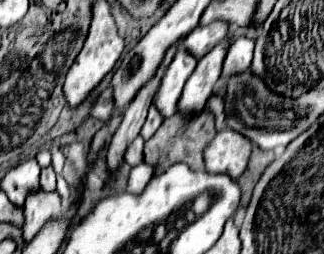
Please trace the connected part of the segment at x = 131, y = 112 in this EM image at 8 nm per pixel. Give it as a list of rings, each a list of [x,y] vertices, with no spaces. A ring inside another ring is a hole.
[[[179,39],[177,43],[173,43],[173,45],[165,51],[165,57],[163,57],[161,65],[157,67],[155,75],[139,89],[139,93],[133,97],[133,101],[129,103],[129,107],[123,111],[123,115],[121,115],[121,125],[119,125],[119,129],[115,131],[115,135],[113,135],[113,139],[111,139],[111,145],[109,145],[109,151],[107,151],[107,165],[109,165],[111,171],[117,169],[117,167],[123,163],[123,153],[125,153],[127,145],[139,135],[139,131],[141,131],[141,127],[143,127],[143,123],[145,123],[147,111],[149,111],[149,107],[151,107],[151,103],[153,103],[153,97],[155,97],[155,93],[157,93],[157,89],[159,89],[159,83],[161,83],[161,79],[163,79],[163,75],[165,75],[165,69],[167,69],[169,63],[173,61],[173,57],[175,57],[177,49],[181,47],[181,43],[183,43],[183,39]]]

